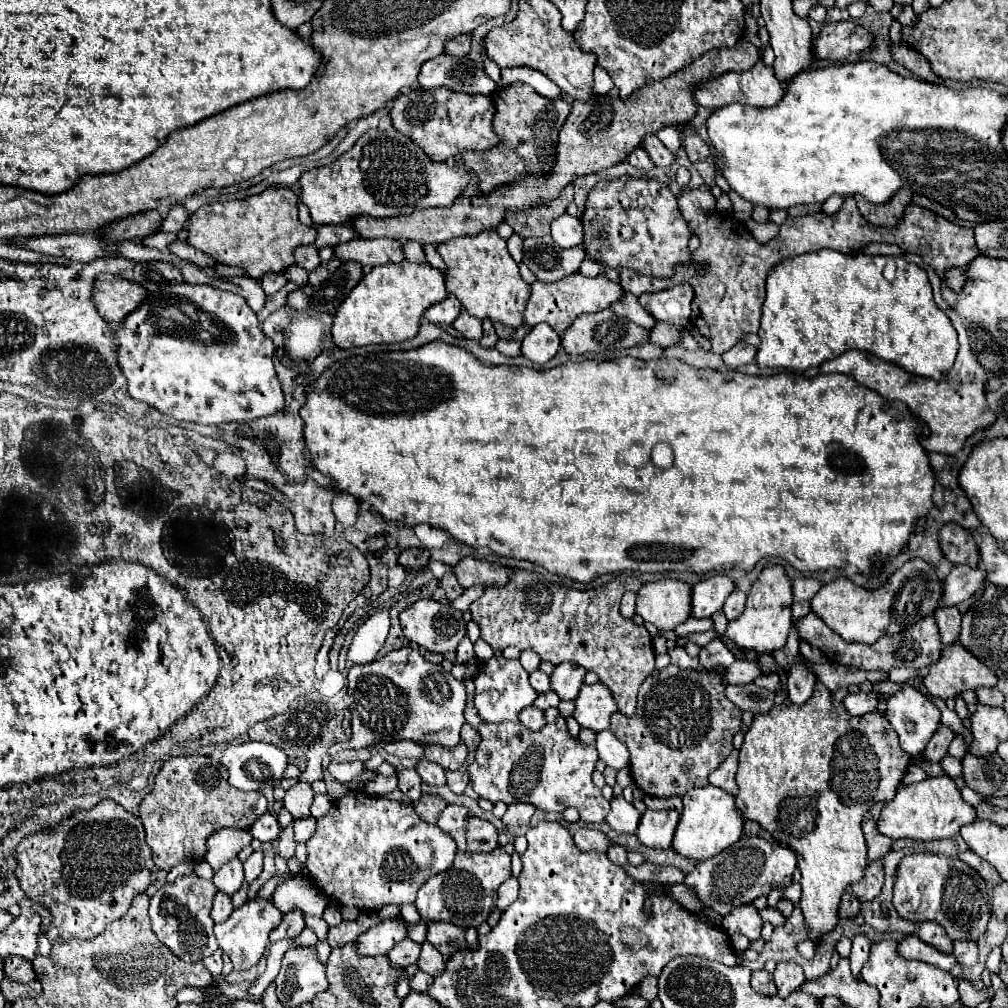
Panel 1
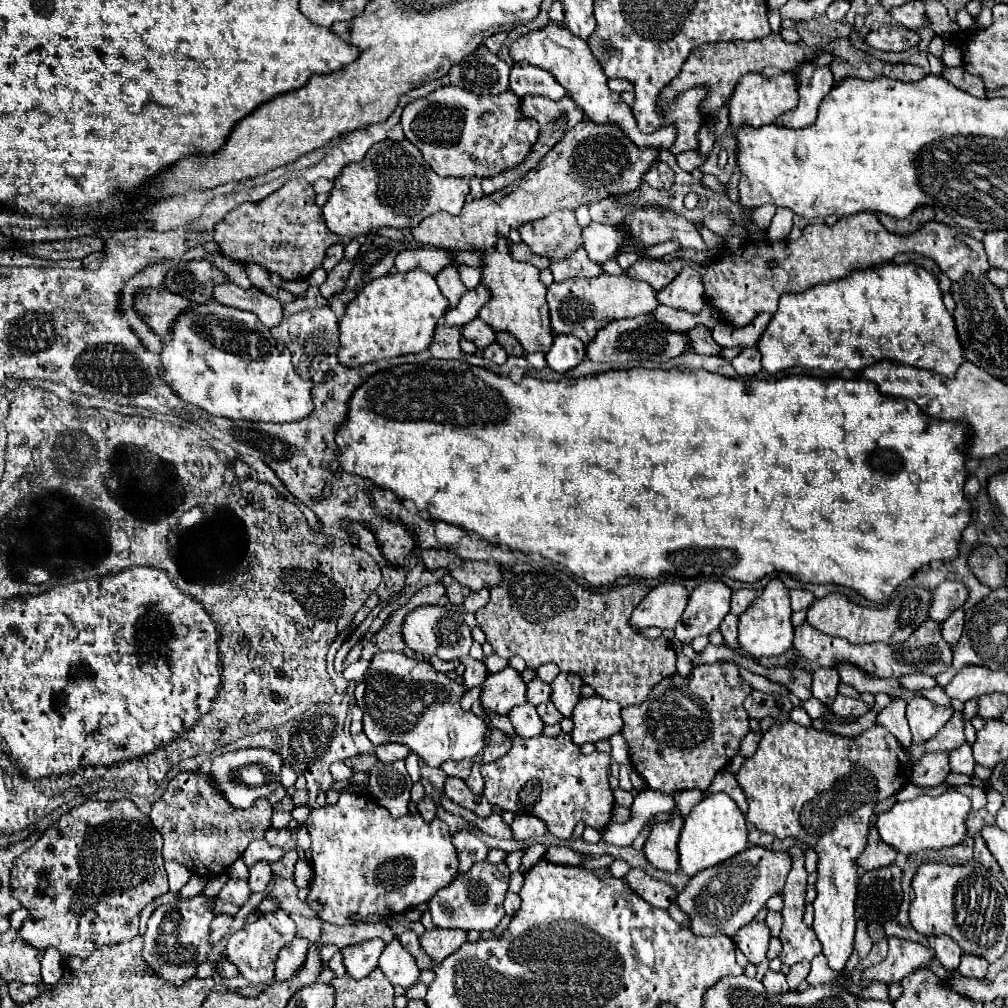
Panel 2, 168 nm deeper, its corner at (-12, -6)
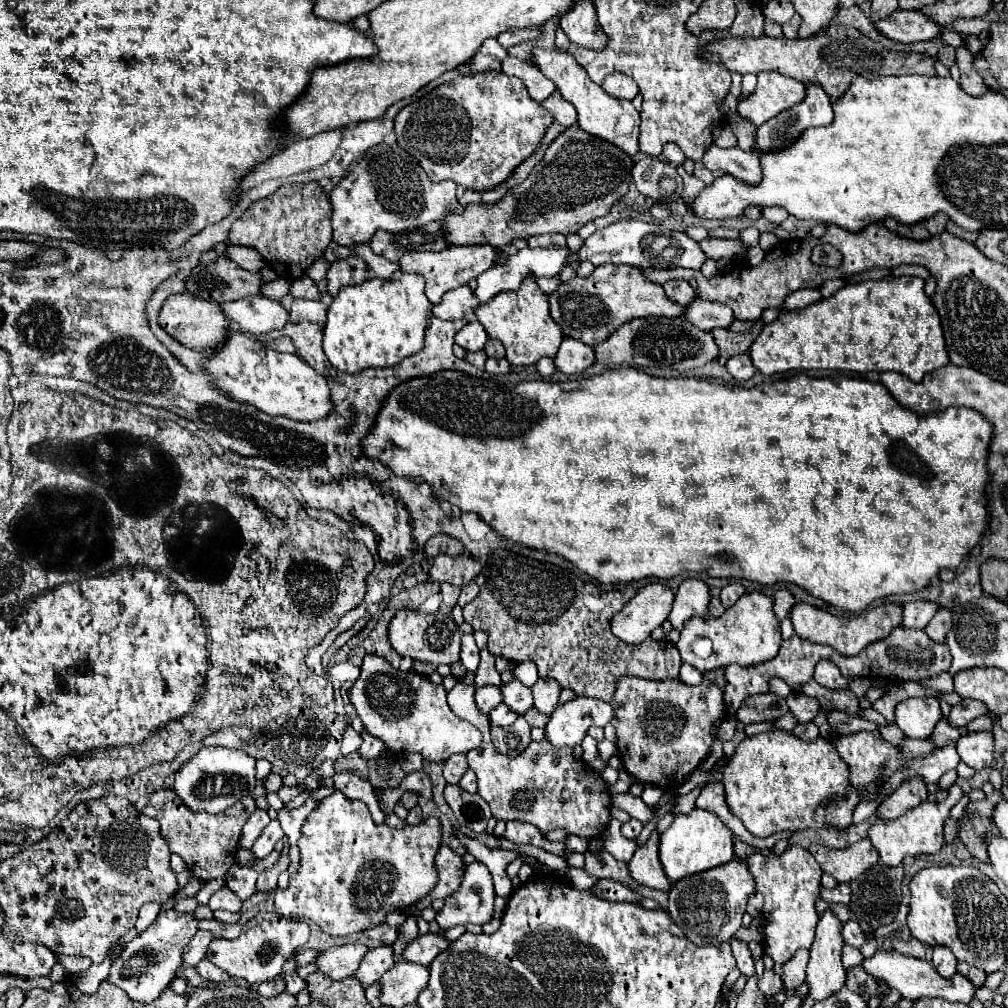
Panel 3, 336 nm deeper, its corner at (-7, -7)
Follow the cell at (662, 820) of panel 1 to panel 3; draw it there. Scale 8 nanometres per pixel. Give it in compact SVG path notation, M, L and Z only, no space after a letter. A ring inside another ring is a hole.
M653 832L649 840L635 850L633 858L629 860L629 870L639 884L645 884L657 890L669 890L671 882L663 874L663 866L659 862L659 838L661 834Z

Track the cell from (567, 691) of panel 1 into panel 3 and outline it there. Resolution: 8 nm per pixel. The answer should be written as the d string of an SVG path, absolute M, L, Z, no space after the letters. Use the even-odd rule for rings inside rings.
M539 678L531 690L535 698L535 708L541 710L541 714L551 716L553 710L559 706L559 694L563 690L561 684L551 678Z

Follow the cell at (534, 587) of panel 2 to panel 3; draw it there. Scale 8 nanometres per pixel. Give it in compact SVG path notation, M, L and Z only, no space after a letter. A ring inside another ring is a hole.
M521 544L495 550L475 582L481 592L463 608L463 616L475 630L487 632L487 650L513 662L535 662L539 676L555 678L577 696L611 700L617 680L623 676L645 680L679 678L681 658L673 642L649 638L641 644L625 644L611 634L613 616L637 594L631 586L627 590L597 586L583 580L581 572L565 558Z

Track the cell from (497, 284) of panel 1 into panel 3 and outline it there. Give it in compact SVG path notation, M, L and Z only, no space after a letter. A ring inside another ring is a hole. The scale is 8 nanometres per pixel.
M533 276L523 278L519 290L501 292L489 302L477 306L475 316L485 326L489 338L497 338L503 342L505 358L515 366L535 364L543 356L553 358L555 350L559 350L559 342L563 340L563 332L549 316L547 294L541 292Z

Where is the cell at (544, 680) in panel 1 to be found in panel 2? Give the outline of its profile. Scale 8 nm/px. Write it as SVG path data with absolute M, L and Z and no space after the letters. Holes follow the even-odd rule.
M532 679L528 683L528 701L532 705L540 705L540 703L550 701L550 685L542 683L540 679Z

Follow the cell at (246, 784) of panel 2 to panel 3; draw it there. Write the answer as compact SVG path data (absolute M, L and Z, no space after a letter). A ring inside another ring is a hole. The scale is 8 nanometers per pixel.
M203 748L199 750L179 772L175 772L173 790L179 798L195 812L205 810L211 814L219 814L249 796L255 788L255 764L257 760L237 748Z

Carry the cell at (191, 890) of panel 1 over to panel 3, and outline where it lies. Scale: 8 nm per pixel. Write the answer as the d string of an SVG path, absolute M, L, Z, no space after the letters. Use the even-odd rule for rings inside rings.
M173 908L159 912L157 920L143 934L139 934L135 940L131 940L125 946L119 960L111 966L107 980L119 986L121 990L125 990L131 1000L153 1002L177 978L175 970L183 966L183 950L197 932L197 926L199 926L197 918L179 914Z

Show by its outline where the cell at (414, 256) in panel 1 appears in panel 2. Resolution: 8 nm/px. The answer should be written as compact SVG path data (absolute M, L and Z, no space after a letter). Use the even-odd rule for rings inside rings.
M450 267L444 269L444 273L438 273L438 275L436 275L436 281L438 281L438 287L440 287L442 295L448 299L448 303L450 303L448 307L450 307L450 309L456 307L458 301L460 301L460 297L468 291L466 285L462 283L458 271L456 271L456 269L450 269Z

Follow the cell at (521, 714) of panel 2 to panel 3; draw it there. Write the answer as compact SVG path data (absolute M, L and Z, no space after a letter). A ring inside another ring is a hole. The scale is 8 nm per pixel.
M501 702L495 710L489 712L489 722L491 722L493 726L501 726L501 728L511 726L517 718L519 718L519 714L513 712L505 702Z

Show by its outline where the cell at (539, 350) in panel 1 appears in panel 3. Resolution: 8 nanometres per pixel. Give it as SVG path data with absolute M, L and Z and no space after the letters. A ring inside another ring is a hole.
M563 338L553 362L555 362L555 368L563 374L577 374L595 362L595 352L591 346L575 338Z

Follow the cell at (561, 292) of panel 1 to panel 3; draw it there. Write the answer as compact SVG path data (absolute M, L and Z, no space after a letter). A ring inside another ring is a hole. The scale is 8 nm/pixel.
M603 264L597 266L591 276L575 278L561 284L553 294L549 294L551 318L559 324L565 336L585 342L587 346L597 346L607 340L623 322L647 316L667 316L675 318L683 314L683 306L671 302L661 284L647 282L639 268Z

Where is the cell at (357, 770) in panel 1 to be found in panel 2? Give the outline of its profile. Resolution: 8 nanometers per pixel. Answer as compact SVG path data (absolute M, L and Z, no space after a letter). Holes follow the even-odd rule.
M342 761L332 763L332 765L330 765L330 773L332 773L332 777L334 777L336 781L346 781L348 777L352 777L352 769L346 767Z

